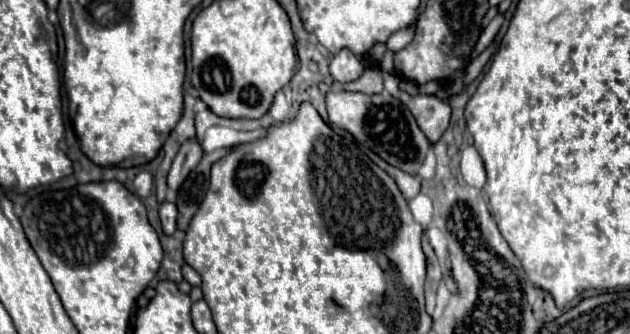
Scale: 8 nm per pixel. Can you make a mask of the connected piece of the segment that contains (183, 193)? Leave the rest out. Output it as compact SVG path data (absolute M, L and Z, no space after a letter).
M217 149L211 153L205 153L199 161L199 165L189 173L189 177L183 181L183 185L175 193L175 205L179 209L177 227L181 231L187 229L191 217L199 209L199 203L203 201L207 187L209 187L209 169L215 161L219 161L223 155L227 155L229 149Z

